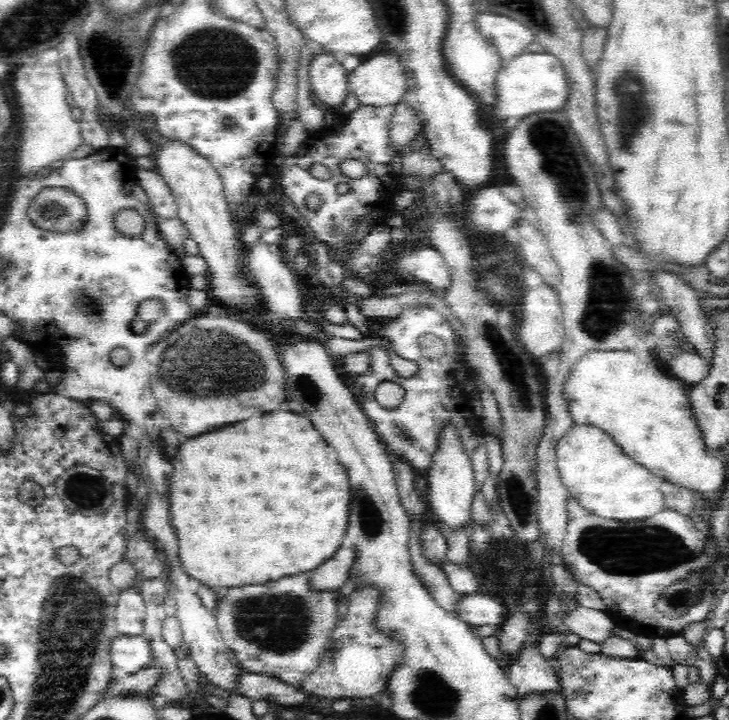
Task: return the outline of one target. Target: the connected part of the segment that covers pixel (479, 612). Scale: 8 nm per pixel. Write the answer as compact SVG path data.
M466 594L456 604L460 620L472 626L492 626L502 628L508 620L508 608L500 602L500 598L492 598L488 594Z

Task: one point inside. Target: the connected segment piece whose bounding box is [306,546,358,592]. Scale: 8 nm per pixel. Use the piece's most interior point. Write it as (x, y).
(332, 574)

